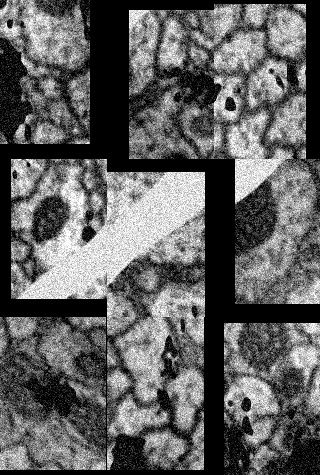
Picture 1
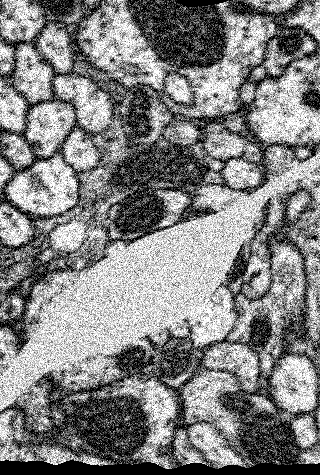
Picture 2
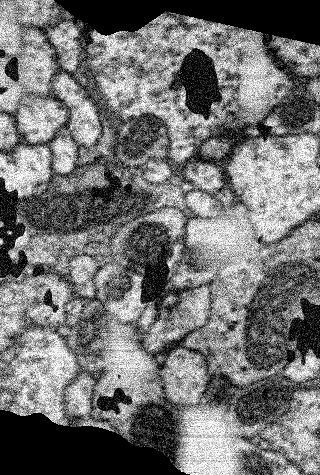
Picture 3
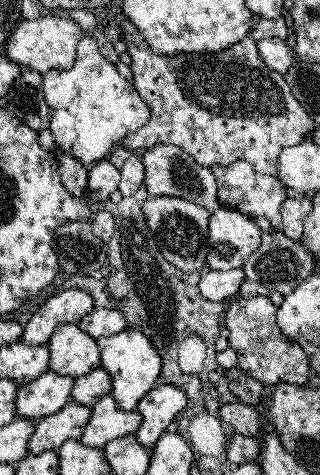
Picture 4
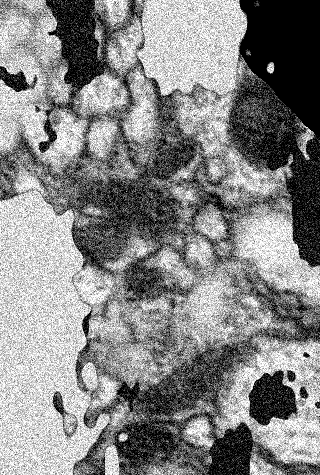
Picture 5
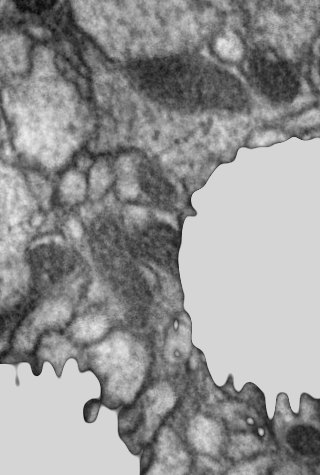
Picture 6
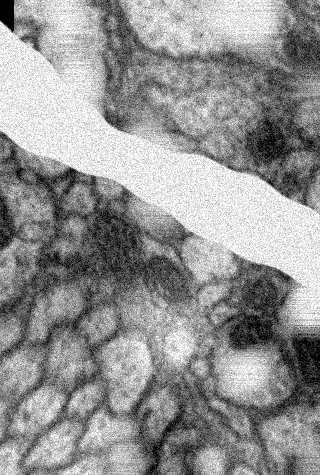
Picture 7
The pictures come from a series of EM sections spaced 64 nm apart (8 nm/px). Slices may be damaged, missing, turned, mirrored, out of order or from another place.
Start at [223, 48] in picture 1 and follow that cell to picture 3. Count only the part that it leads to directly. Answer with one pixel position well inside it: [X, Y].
[36, 63]

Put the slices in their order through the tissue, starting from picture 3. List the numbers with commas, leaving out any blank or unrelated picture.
3, 4, 6, 5, 2, 7, 1

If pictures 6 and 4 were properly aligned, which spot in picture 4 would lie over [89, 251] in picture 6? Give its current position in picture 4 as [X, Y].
[117, 243]

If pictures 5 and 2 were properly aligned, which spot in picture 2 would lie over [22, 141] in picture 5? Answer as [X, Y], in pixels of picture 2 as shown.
[27, 214]

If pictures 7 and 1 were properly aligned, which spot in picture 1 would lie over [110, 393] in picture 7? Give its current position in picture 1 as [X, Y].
[133, 385]

